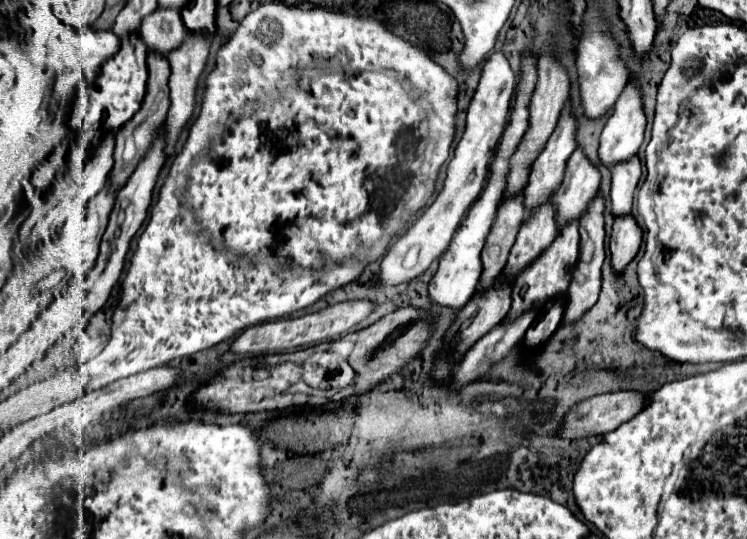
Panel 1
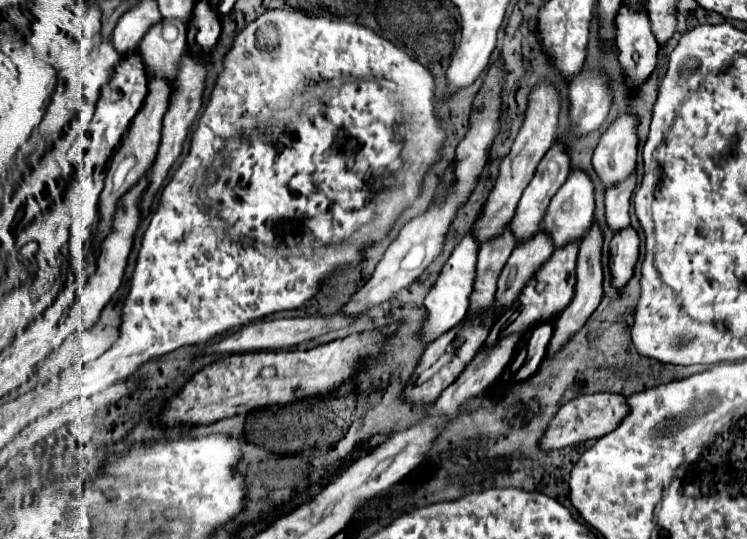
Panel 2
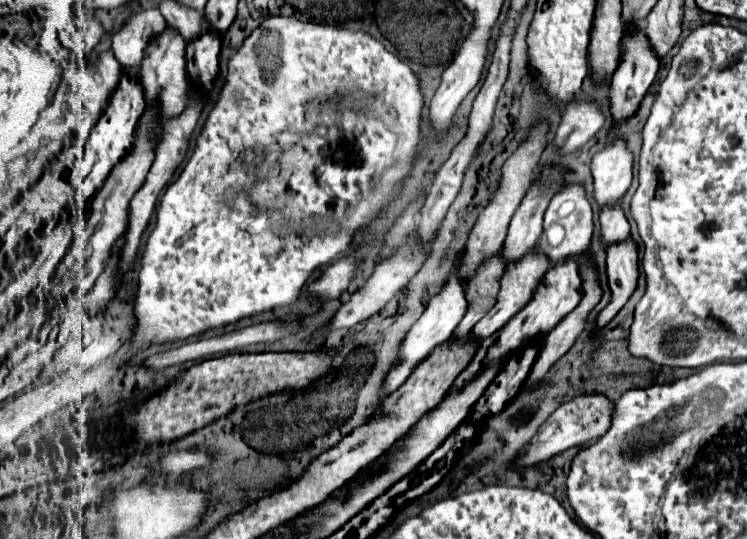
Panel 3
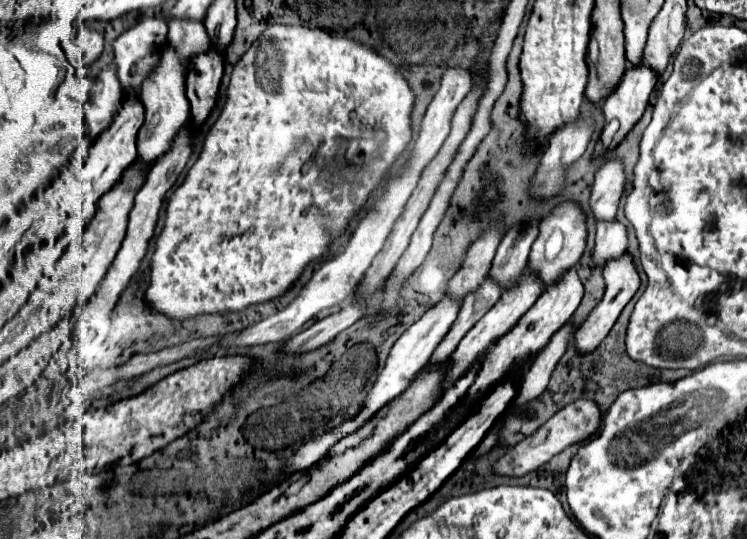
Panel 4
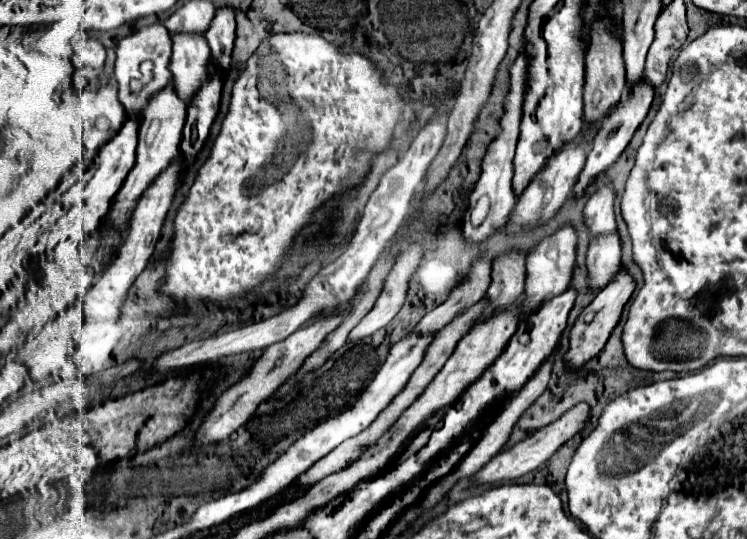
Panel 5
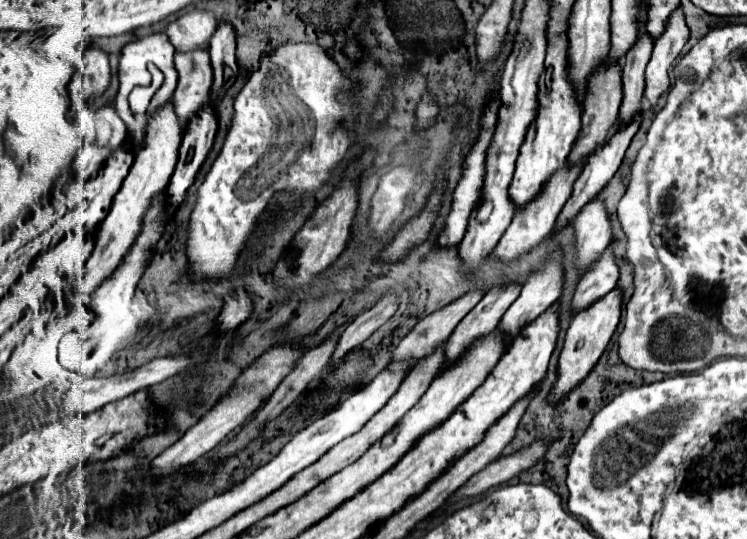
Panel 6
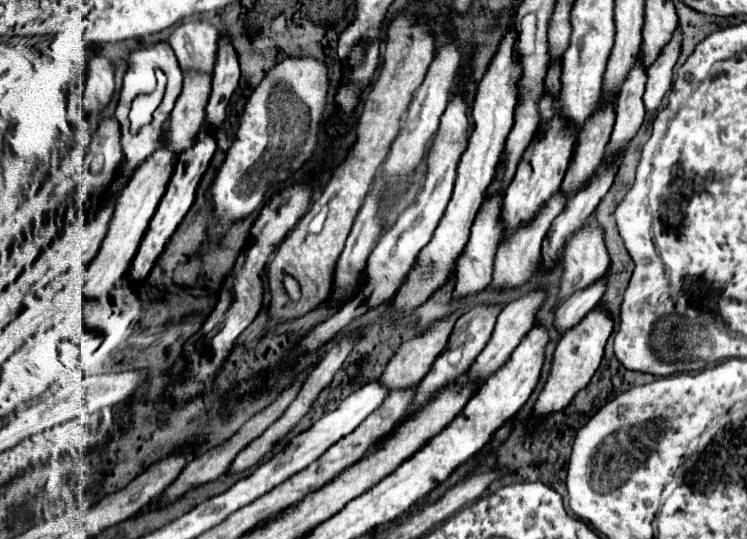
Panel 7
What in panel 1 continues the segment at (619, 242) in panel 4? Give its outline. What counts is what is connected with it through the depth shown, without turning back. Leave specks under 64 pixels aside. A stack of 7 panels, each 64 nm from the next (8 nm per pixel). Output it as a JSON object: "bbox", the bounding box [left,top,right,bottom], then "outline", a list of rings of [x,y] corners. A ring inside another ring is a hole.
{"bbox":[610,160,640,218],"outline":[[[628,160],[628,164],[620,164],[616,172],[612,172],[612,186],[610,186],[610,200],[612,200],[612,216],[622,218],[628,216],[632,208],[632,196],[636,184],[640,180],[640,160]]]}

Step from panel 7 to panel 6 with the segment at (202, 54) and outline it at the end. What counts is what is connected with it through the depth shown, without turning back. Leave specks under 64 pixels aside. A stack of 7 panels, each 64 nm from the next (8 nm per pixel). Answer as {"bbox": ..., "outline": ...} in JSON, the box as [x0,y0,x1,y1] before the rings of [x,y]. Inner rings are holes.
{"bbox":[166,10,216,52],"outline":[[[190,10],[176,22],[168,24],[166,34],[176,52],[194,52],[210,48],[210,38],[216,30],[216,18],[206,10]]]}

